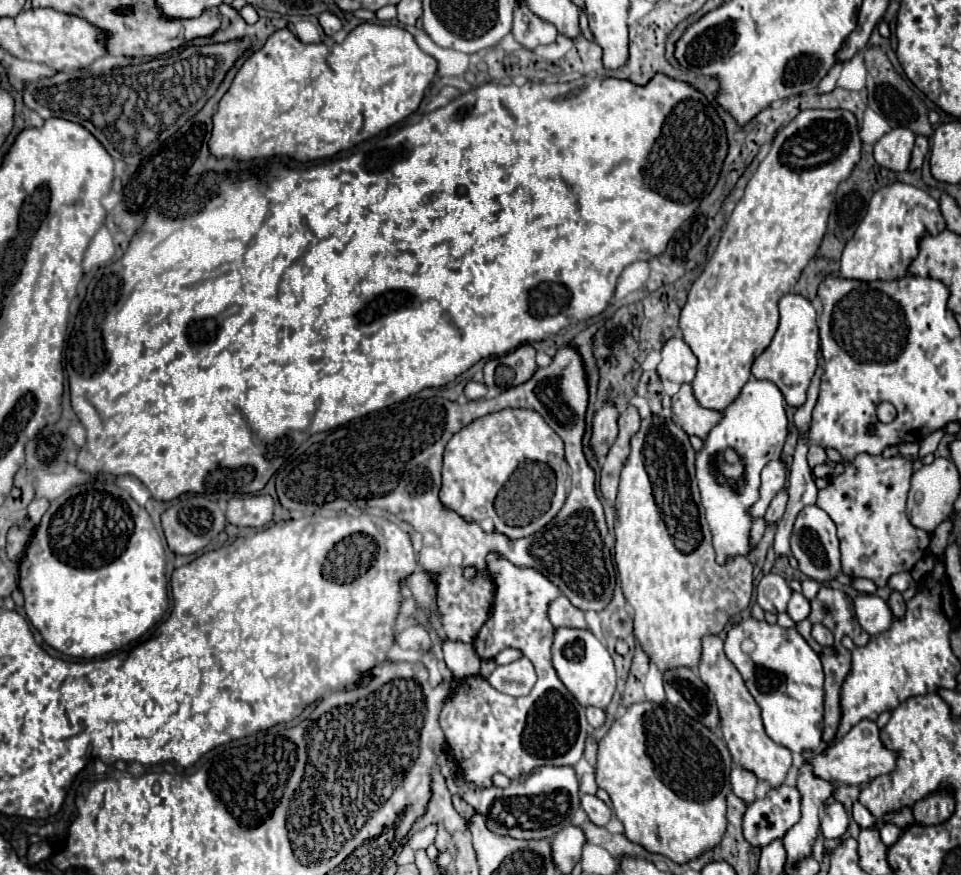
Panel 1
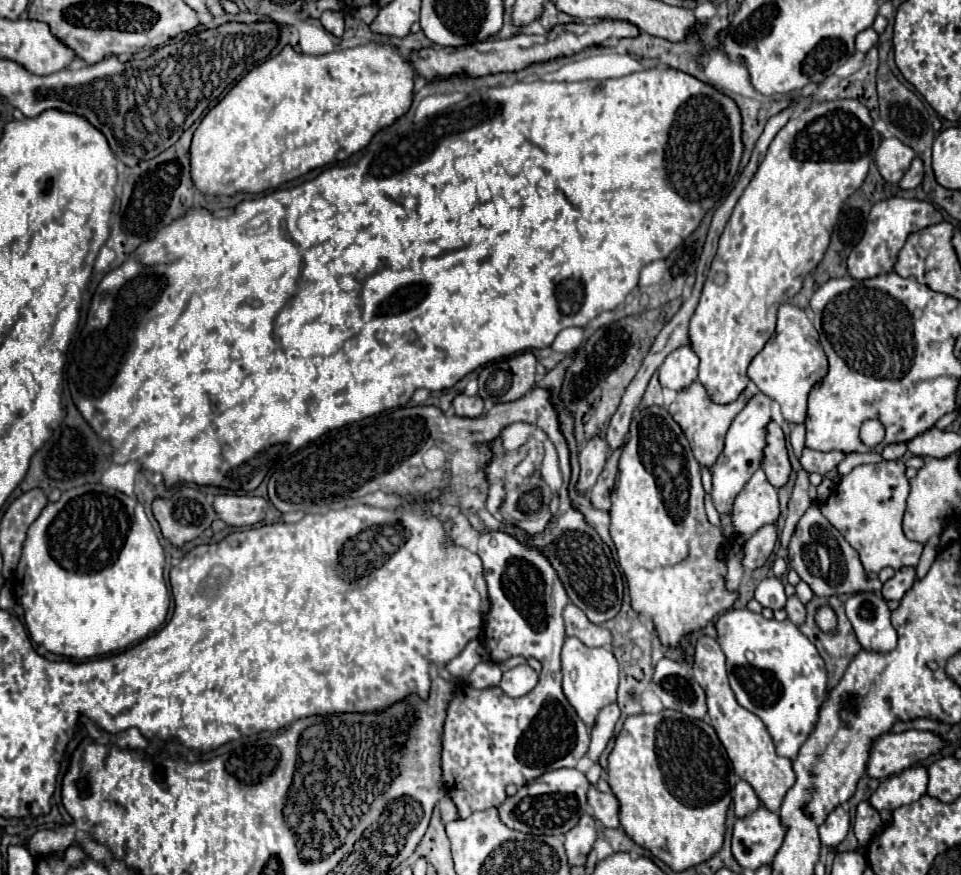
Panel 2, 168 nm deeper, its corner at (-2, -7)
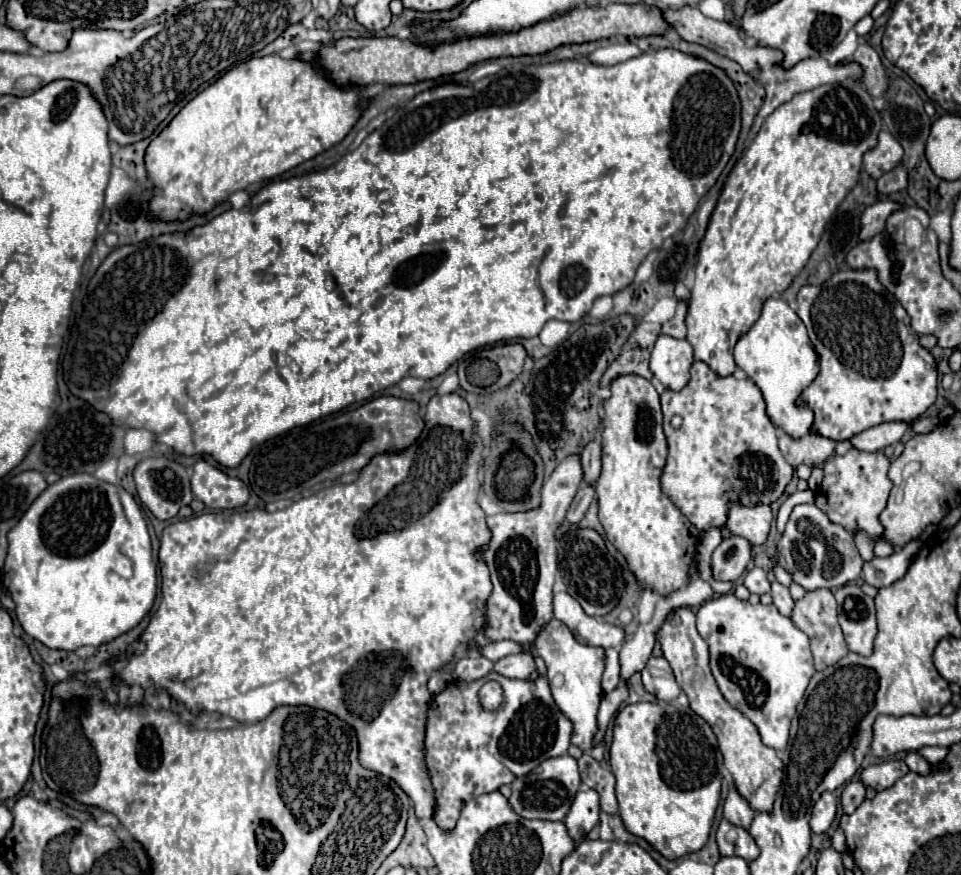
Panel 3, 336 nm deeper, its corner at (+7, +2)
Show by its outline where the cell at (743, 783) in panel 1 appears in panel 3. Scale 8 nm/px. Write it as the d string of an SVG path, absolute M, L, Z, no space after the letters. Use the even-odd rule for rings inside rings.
M736 787L730 789L730 793L728 793L726 801L724 801L724 819L730 821L732 825L740 825L740 827L750 827L750 823L754 819L754 809L738 793Z

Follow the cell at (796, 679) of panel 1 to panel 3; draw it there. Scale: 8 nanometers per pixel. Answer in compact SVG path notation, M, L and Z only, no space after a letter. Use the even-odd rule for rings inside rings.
M734 593L708 599L696 617L698 631L710 647L710 667L724 699L756 725L768 747L782 751L788 745L796 705L816 673L808 635L790 617L780 615L774 605L750 605Z

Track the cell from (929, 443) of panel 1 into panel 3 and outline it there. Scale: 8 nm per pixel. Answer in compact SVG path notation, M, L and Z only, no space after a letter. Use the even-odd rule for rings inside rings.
M850 449L846 455L830 457L824 463L824 481L816 495L816 507L828 515L828 519L844 527L850 535L864 531L872 539L884 537L884 525L880 523L880 513L886 507L892 481L888 479L890 459L882 453L868 453L860 449Z

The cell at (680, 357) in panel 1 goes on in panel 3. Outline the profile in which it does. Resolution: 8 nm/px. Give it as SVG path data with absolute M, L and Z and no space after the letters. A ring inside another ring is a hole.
M660 335L654 349L652 349L652 357L650 357L650 371L654 373L654 377L668 389L682 389L688 383L688 369L692 365L692 345L686 339L674 339L674 337L666 337Z

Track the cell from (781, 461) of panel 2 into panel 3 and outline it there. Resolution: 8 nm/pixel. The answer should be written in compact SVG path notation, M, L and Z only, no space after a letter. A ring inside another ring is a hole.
M694 361L690 369L690 381L684 389L672 391L666 389L660 395L662 413L664 413L664 433L668 435L668 463L660 477L664 493L680 507L680 511L700 529L706 531L710 527L722 527L726 523L728 501L740 499L744 505L756 503L774 503L786 489L792 479L792 465L784 459L778 449L776 427L766 415L766 405L760 389L752 383L752 379L734 379L718 377L710 371L706 363ZM680 417L682 425L674 429L672 419Z

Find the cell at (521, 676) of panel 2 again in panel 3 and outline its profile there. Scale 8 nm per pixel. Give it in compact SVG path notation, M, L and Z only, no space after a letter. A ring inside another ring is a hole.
M516 653L516 655L508 655L500 661L496 661L494 671L508 677L508 679L528 679L530 673L534 671L534 661L532 655L528 653Z

